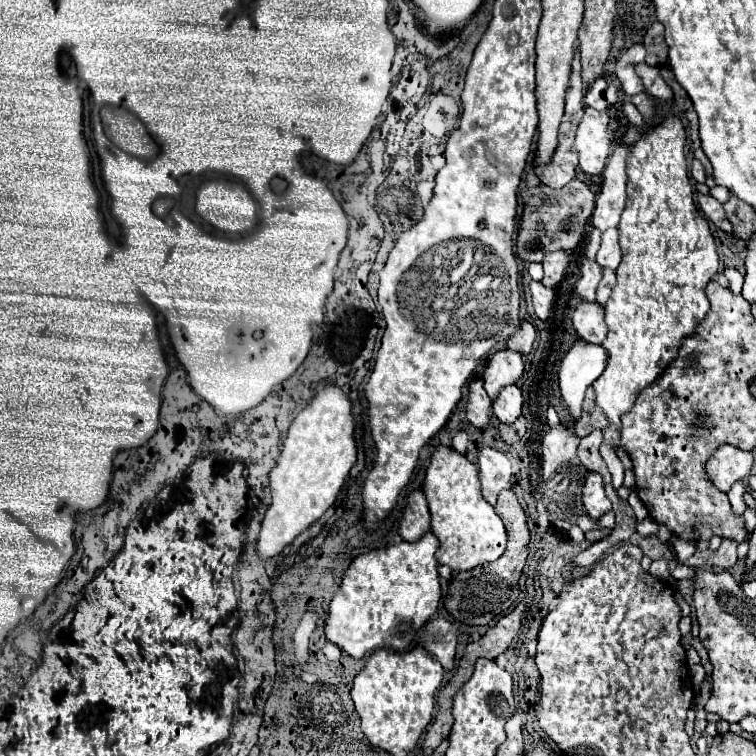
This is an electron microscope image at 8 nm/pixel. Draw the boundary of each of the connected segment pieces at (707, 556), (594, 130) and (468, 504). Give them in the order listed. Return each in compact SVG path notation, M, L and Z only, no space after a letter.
M723 541L717 551L695 551L691 559L687 559L685 565L691 567L721 567L721 569L731 569L737 563L737 543L735 541Z
M585 107L585 115L579 123L573 149L579 153L579 169L587 175L599 175L607 165L607 159L611 155L611 139L607 127L607 111Z
M439 445L433 451L427 467L425 495L431 511L431 533L439 539L435 557L441 565L449 565L455 571L469 571L501 557L507 543L505 527L495 507L489 505L481 495L477 463L453 447Z

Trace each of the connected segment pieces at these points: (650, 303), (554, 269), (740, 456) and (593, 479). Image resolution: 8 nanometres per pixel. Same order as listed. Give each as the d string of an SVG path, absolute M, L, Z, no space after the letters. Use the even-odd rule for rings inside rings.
M667 117L661 125L647 131L637 143L631 145L627 175L629 199L619 221L623 261L615 271L617 283L605 305L609 333L603 341L603 347L609 353L609 363L603 375L593 383L593 389L597 393L597 407L603 409L607 421L617 429L621 429L621 415L629 413L637 395L645 387L653 385L673 363L673 359L677 359L677 351L681 349L683 341L693 335L699 321L705 319L709 311L705 285L707 281L711 281L719 267L719 255L709 223L693 201L693 187L687 175L685 161L685 131L677 117Z
M559 249L559 251L553 251L553 253L545 255L545 259L543 259L545 277L543 277L541 283L547 283L547 287L555 287L563 279L569 263L571 263L571 253L569 251Z
M735 445L719 447L713 453L713 459L707 463L709 477L721 491L729 491L735 481L747 479L751 475L753 467L753 455L749 451L737 449Z
M589 471L583 487L583 505L589 517L599 517L611 509L611 503L605 495L605 483L599 473Z

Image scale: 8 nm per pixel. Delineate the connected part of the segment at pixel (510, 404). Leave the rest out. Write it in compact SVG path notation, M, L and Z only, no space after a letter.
M517 385L505 387L505 391L501 391L501 395L499 395L499 399L493 401L493 413L505 425L515 423L517 417L521 415L521 409L523 409L523 393Z

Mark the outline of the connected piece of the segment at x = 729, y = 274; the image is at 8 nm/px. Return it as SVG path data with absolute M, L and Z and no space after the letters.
M727 267L727 269L723 271L723 275L729 279L731 291L733 291L733 293L739 293L739 291L741 291L741 285L743 285L743 275L741 275L737 269L733 269L733 267Z

